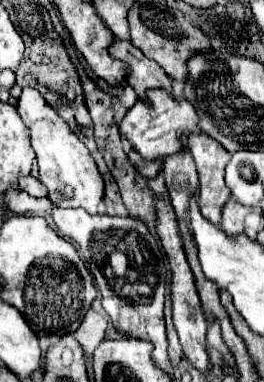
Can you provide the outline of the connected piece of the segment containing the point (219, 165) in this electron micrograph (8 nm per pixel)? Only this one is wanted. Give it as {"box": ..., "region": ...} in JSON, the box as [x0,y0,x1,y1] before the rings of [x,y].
{"box":[188,134,230,224],"region":[[[206,134],[188,136],[188,150],[192,152],[200,178],[198,202],[202,216],[212,224],[218,224],[220,210],[230,198],[228,186],[224,184],[224,168],[230,160],[230,154],[224,150],[222,144],[218,144]]]}

